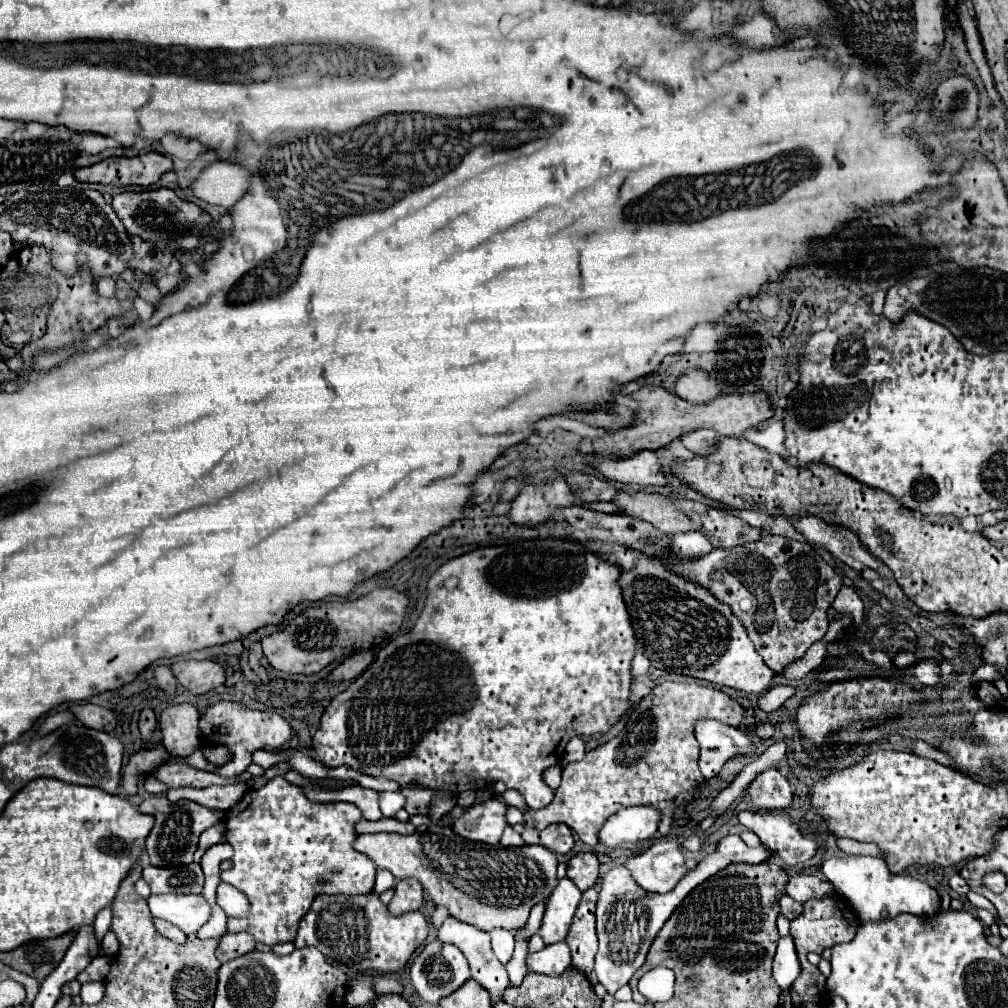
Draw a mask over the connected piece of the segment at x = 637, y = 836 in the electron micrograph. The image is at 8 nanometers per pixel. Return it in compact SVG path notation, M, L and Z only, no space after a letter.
M632 807L614 813L600 831L600 843L616 847L622 843L648 841L658 831L660 813L652 807Z

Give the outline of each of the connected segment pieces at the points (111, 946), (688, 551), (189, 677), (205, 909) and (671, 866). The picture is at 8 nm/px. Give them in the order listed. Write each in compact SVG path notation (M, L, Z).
M108 931L101 941L102 953L107 956L114 956L119 951L119 941L112 931Z
M688 531L688 533L676 533L672 537L672 553L678 559L704 557L708 551L712 551L712 545L702 533Z
M180 661L172 665L172 673L190 693L208 693L226 683L226 671L216 661Z
M150 895L148 907L152 917L170 921L188 935L210 919L210 907L202 895Z
M658 839L650 849L624 863L632 879L648 893L668 893L688 871L676 839Z

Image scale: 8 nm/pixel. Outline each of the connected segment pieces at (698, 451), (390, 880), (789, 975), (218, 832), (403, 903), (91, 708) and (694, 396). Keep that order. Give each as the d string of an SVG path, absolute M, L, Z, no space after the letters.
M698 429L696 433L688 433L688 437L680 437L686 449L690 449L694 455L710 455L712 449L716 449L716 441L720 437L712 429Z
M378 871L376 873L376 885L374 885L374 893L384 893L386 889L390 889L394 885L394 875L390 871Z
M782 937L780 939L772 971L774 971L776 983L784 991L788 991L788 987L800 975L800 961L798 961L798 955L796 955L796 949L794 949L794 941L790 937Z
M214 825L212 829L206 829L202 835L200 835L200 843L198 843L198 851L194 855L194 862L198 863L202 859L202 855L216 843L222 841L222 835L224 835L224 827L222 825Z
M402 879L396 883L394 889L396 889L394 897L388 905L388 911L392 915L416 911L424 903L424 889L422 889L420 881L416 881L416 879Z
M76 703L70 707L70 711L86 725L86 727L92 727L92 729L100 729L100 731L106 731L110 733L114 727L116 727L116 717L112 711L104 709L104 707L98 707L98 705L92 705L92 703Z
M690 371L678 379L674 393L690 403L710 403L720 395L720 385L706 371Z

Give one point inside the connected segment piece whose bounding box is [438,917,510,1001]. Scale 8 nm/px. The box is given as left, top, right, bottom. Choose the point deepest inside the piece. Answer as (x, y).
(475, 944)

